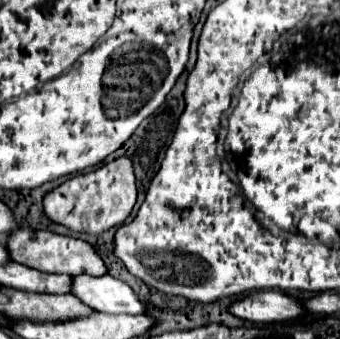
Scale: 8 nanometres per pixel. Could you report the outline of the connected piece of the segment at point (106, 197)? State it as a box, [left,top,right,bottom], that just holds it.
[44,157,136,235]

